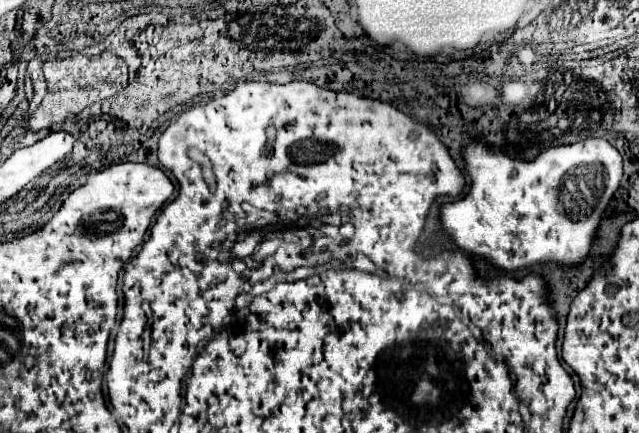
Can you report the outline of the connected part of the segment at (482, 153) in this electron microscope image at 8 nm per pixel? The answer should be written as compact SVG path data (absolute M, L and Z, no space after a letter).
M589 138L589 140L583 140L583 142L577 142L577 144L569 144L569 146L557 146L557 148L549 148L545 152L541 152L533 162L521 162L521 160L515 160L515 158L509 158L505 154L501 154L501 150L497 148L491 148L487 144L483 144L483 140L477 140L477 142L471 142L469 146L463 148L465 152L465 162L467 162L467 172L469 176L473 178L473 184L471 184L471 190L465 198L453 202L453 204L445 204L441 208L441 222L443 222L443 228L445 232L451 236L451 240L465 252L469 254L475 254L475 256L483 256L485 260L489 260L493 266L499 266L499 268L505 268L505 270L521 270L521 268L527 268L531 264L537 264L537 262L557 262L557 264L565 264L565 266L573 266L573 264L579 264L591 250L591 242L593 242L593 236L595 236L595 230L599 226L599 220L601 220L601 214L605 210L605 206L609 204L609 200L613 198L615 190L619 188L619 182L621 182L621 176L623 176L623 160L621 160L621 154L617 152L617 148L613 148L607 140L603 138Z

